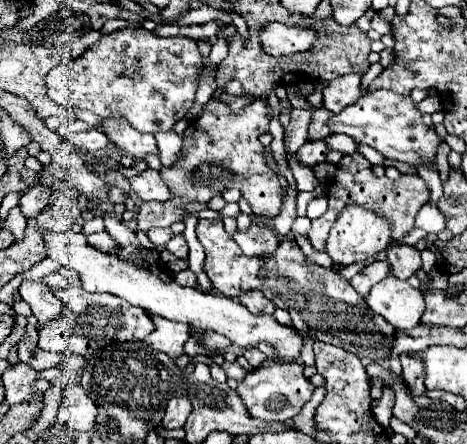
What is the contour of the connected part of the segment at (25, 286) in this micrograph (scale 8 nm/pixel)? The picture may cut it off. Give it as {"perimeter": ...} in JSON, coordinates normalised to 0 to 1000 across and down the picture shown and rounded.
{"perimeter":[[[51,631],[43,640],[43,667],[64,685],[86,739],[133,703],[133,680],[111,662],[94,631]]]}

